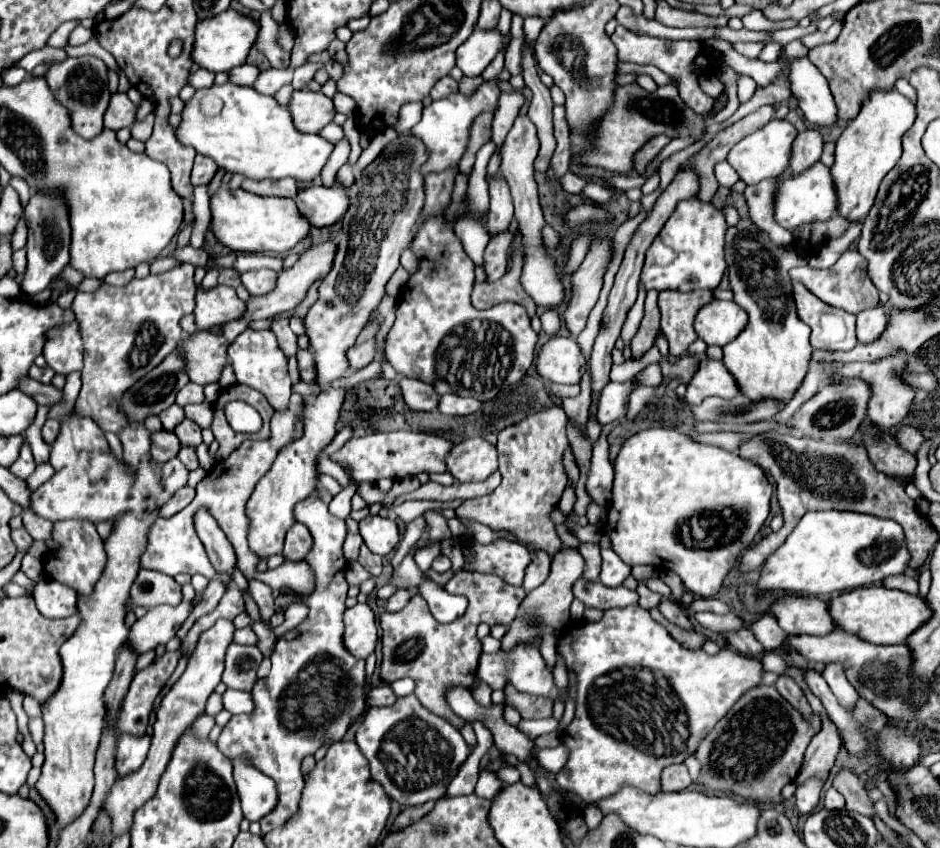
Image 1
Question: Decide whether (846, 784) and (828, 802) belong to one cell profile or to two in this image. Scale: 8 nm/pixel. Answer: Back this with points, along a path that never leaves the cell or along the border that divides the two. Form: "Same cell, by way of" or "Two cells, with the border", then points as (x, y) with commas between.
Two cells, with the border (833, 787), (835, 788), (835, 790), (837, 790), (837, 792), (840, 792), (843, 795), (843, 798), (845, 798), (846, 807)

